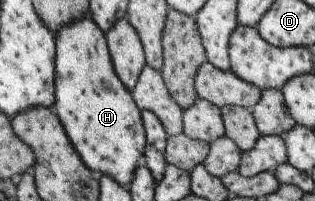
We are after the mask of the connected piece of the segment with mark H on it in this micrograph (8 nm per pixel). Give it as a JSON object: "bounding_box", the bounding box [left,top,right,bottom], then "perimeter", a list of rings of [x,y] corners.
{"bounding_box":[53,16,146,185],"perimeter":[[[87,16],[60,26],[54,36],[53,104],[56,117],[79,158],[90,171],[98,171],[98,173],[111,177],[116,183],[126,185],[133,178],[136,159],[143,155],[146,140],[139,109],[136,107],[131,93],[114,73],[105,35]]]}

